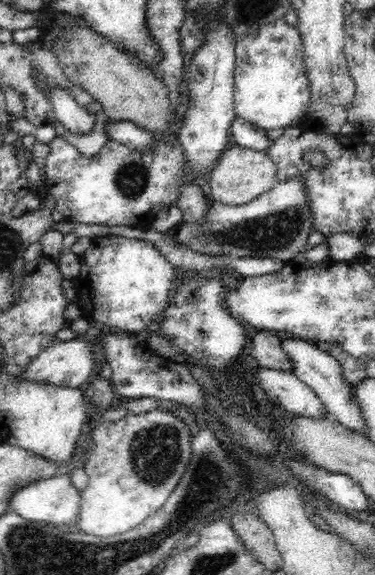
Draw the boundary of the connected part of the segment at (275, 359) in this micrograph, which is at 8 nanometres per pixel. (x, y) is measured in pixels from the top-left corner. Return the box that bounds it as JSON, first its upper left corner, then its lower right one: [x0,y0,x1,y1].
[250,330,293,373]

